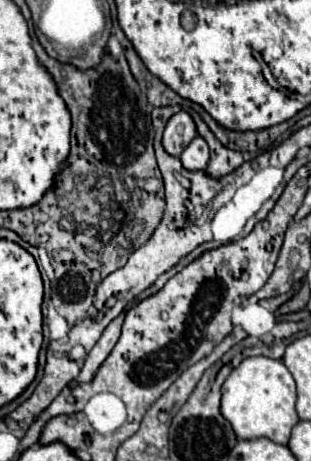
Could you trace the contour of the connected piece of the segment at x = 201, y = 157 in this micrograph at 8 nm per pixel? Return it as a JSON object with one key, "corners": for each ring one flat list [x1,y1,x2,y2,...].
{"corners":[[196,136,182,152,180,160,186,170,200,170,200,172,206,170,208,160,210,160,210,150,208,150,208,144,204,142,204,138]]}

